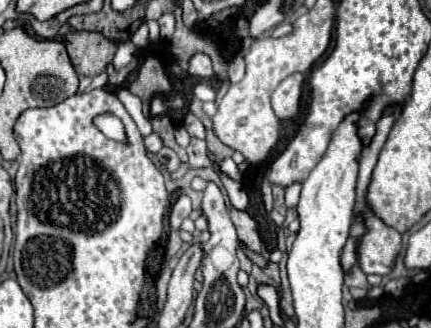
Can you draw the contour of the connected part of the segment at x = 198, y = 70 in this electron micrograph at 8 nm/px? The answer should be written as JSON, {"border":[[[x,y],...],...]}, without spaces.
{"border":[[[195,53],[191,59],[189,59],[189,69],[187,69],[189,75],[193,77],[201,77],[201,79],[207,79],[213,75],[213,67],[211,67],[211,59],[209,55],[205,53]]]}

